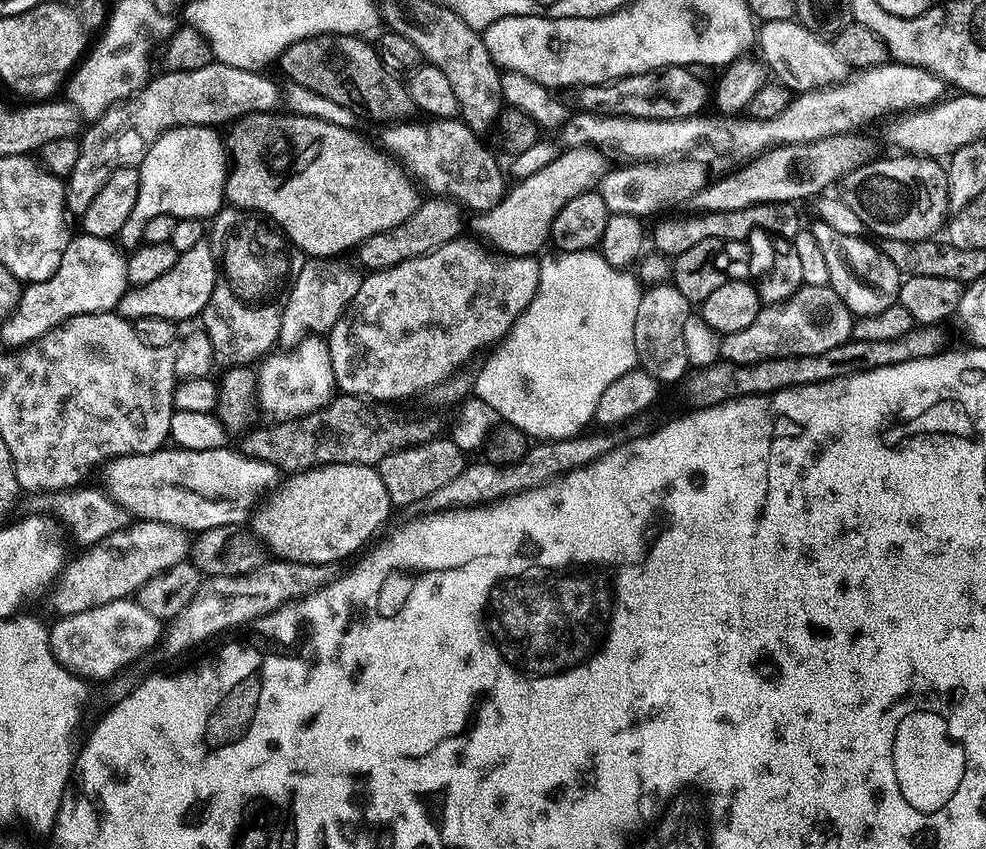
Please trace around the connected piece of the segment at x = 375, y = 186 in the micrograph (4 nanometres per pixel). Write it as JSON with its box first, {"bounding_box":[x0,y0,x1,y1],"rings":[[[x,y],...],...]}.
{"bounding_box":[274,116,422,258],"rings":[[[313,116],[301,117],[303,146],[299,149],[301,165],[296,168],[300,176],[288,184],[288,208],[280,208],[280,212],[276,212],[274,224],[305,257],[336,258],[348,254],[344,252],[351,248],[353,251],[366,238],[382,234],[382,230],[390,230],[398,226],[398,222],[406,222],[406,218],[410,218],[410,214],[414,214],[416,207],[422,203],[413,177],[383,147],[375,148],[358,133]]]}

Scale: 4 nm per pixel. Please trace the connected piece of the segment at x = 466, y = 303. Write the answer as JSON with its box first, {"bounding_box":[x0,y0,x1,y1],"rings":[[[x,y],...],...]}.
{"bounding_box":[326,239,540,402],"rings":[[[464,239],[451,240],[446,242],[446,246],[438,246],[438,250],[428,252],[425,256],[410,258],[406,262],[398,262],[398,266],[390,266],[381,272],[368,272],[361,279],[358,294],[354,294],[354,298],[348,304],[348,308],[341,316],[340,321],[331,328],[326,336],[328,349],[330,350],[330,362],[334,366],[336,387],[343,395],[359,396],[369,402],[377,402],[376,400],[408,400],[411,396],[418,395],[419,392],[425,391],[424,393],[427,393],[435,388],[453,372],[461,371],[465,367],[464,363],[475,352],[480,352],[483,348],[488,347],[488,349],[491,349],[508,335],[512,323],[524,313],[526,306],[530,306],[530,302],[538,290],[540,261],[536,256],[507,256],[505,252],[498,252],[485,246],[479,239]]]}

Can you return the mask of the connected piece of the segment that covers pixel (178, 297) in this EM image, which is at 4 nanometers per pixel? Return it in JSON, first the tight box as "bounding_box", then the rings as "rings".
{"bounding_box":[119,239,218,322],"rings":[[[207,239],[200,240],[198,246],[190,246],[190,250],[179,253],[174,266],[170,266],[170,270],[166,270],[162,278],[154,278],[154,282],[129,287],[120,299],[119,315],[133,322],[138,318],[166,318],[183,322],[191,316],[199,317],[214,294],[216,279],[218,269],[214,262],[212,245]]]}

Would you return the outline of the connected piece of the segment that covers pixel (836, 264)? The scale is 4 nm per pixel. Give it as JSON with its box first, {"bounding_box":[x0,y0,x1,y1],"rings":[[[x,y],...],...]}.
{"bounding_box":[810,220,902,317],"rings":[[[816,220],[810,231],[814,234],[822,254],[826,257],[826,266],[830,269],[828,287],[846,302],[852,311],[853,317],[869,316],[886,310],[891,304],[897,303],[900,298],[902,274],[890,258],[886,258],[883,247],[871,244],[871,239],[864,236],[838,234],[838,230],[830,230],[826,222]]]}

